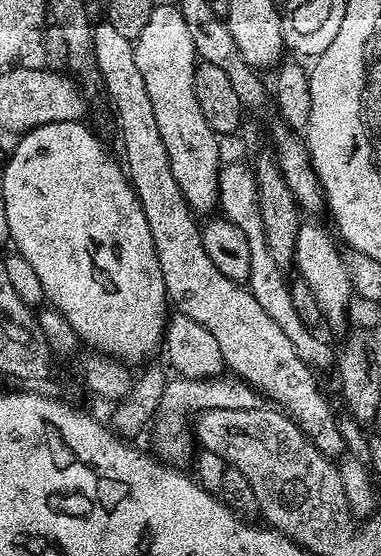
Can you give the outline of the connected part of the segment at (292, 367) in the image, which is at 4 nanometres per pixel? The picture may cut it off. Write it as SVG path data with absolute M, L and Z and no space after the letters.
M108 21L98 22L93 29L93 51L97 55L97 73L100 82L105 82L105 91L117 110L117 127L121 130L121 147L125 150L123 167L133 184L133 191L141 203L143 213L147 217L147 225L151 225L151 237L155 241L155 253L159 257L159 269L163 269L163 281L165 282L165 294L168 302L173 303L180 314L191 317L191 321L199 321L215 342L219 345L219 353L223 357L226 368L234 376L240 377L246 383L265 391L270 395L272 402L281 411L300 425L305 436L324 453L330 457L346 454L346 441L341 435L341 428L337 423L333 424L333 411L317 384L314 368L303 362L295 348L291 345L291 339L283 333L271 321L271 316L255 301L255 297L249 291L248 286L223 276L215 269L214 262L207 257L199 223L196 223L195 212L187 205L183 193L179 189L179 183L175 181L175 175L171 173L171 161L167 157L167 147L163 145L163 137L159 137L159 125L155 122L155 109L151 109L151 97L147 97L147 84L139 73L139 65L135 65L135 53L133 52L134 40L123 37L123 33L115 30L115 25Z

